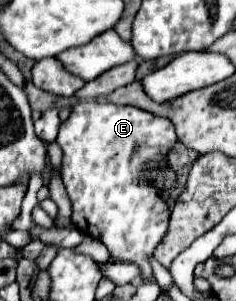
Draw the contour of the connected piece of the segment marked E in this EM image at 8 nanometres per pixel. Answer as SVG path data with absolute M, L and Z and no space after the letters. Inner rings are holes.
M79 101L71 117L61 123L57 137L63 149L61 177L73 203L75 227L83 235L103 241L113 259L139 263L145 279L153 277L147 257L167 233L169 209L143 177L151 163L173 149L175 141L175 127L167 117L107 101Z

